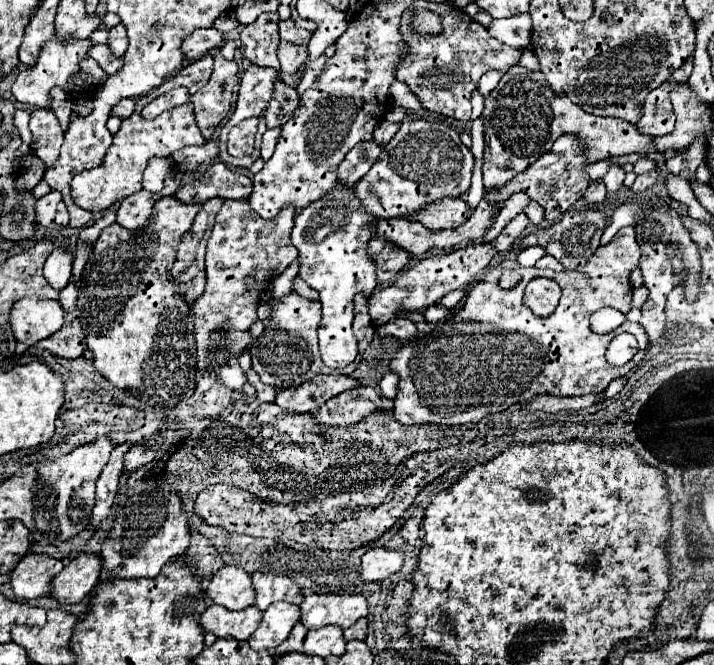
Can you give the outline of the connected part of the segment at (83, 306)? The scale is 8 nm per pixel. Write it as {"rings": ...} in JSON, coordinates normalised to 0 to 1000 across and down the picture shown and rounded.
{"rings":[[[242,295],[223,298],[217,304],[206,340],[195,346],[178,346],[167,337],[150,340],[130,370],[125,397],[113,412],[113,433],[108,463],[113,466],[116,496],[122,502],[122,520],[130,535],[136,559],[141,559],[158,580],[172,586],[189,586],[192,598],[203,608],[203,617],[220,617],[220,598],[268,598],[273,586],[276,523],[270,505],[270,469],[259,448],[245,436],[239,403],[248,382],[254,355],[268,343],[282,307],[256,307]]]}

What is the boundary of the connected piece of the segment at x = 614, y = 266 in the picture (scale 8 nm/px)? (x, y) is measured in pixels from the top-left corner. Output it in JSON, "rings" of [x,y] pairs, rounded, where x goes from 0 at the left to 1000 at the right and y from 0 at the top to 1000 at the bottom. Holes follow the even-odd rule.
{"rings":[[[884,340],[870,343],[856,367],[842,370],[825,391],[817,406],[789,406],[776,409],[773,406],[755,406],[751,402],[727,403],[732,412],[732,421],[718,436],[699,433],[699,415],[704,406],[721,406],[724,391],[707,391],[690,406],[679,409],[676,418],[654,439],[654,457],[648,457],[643,466],[634,469],[632,478],[612,487],[612,493],[601,502],[584,502],[573,517],[556,526],[550,535],[545,553],[559,565],[556,595],[553,595],[553,629],[564,638],[648,638],[654,629],[651,623],[671,623],[671,632],[679,629],[679,623],[704,620],[718,608],[744,605],[755,592],[772,592],[772,595],[817,595],[828,589],[845,589],[856,571],[881,562],[887,553],[892,553],[906,529],[909,511],[898,487],[887,487],[875,481],[861,499],[850,505],[831,502],[825,493],[825,475],[833,466],[842,466],[847,460],[856,460],[873,472],[884,466],[884,445],[887,433],[881,424],[884,409],[895,400],[898,376],[889,361],[889,346]],[[766,417],[777,421],[786,430],[786,451],[775,472],[766,478],[749,475],[735,457],[732,457],[732,439],[741,421],[746,418]],[[881,499],[895,514],[895,529],[884,544],[875,550],[859,550],[850,544],[847,529],[853,523],[853,514],[870,502]]]}

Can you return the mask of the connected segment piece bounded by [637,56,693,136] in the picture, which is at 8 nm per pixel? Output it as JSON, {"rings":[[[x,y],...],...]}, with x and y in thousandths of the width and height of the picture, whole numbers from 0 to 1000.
{"rings":[[[965,84],[957,93],[957,99],[951,105],[945,105],[934,123],[929,123],[920,135],[906,141],[901,171],[898,171],[898,180],[892,186],[892,195],[898,202],[931,205],[931,202],[943,198],[945,171],[943,171],[943,156],[940,156],[937,141],[948,126],[959,126],[965,120],[968,105],[971,105],[971,84]]]}

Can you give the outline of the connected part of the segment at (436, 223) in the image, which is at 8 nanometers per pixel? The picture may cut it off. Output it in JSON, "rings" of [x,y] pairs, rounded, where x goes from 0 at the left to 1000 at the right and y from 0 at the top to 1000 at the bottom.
{"rings":[[[620,298],[570,325],[570,331],[590,334],[601,346],[620,346],[620,343],[646,340],[648,334],[654,334],[657,325],[660,325],[660,316],[646,298]]]}

